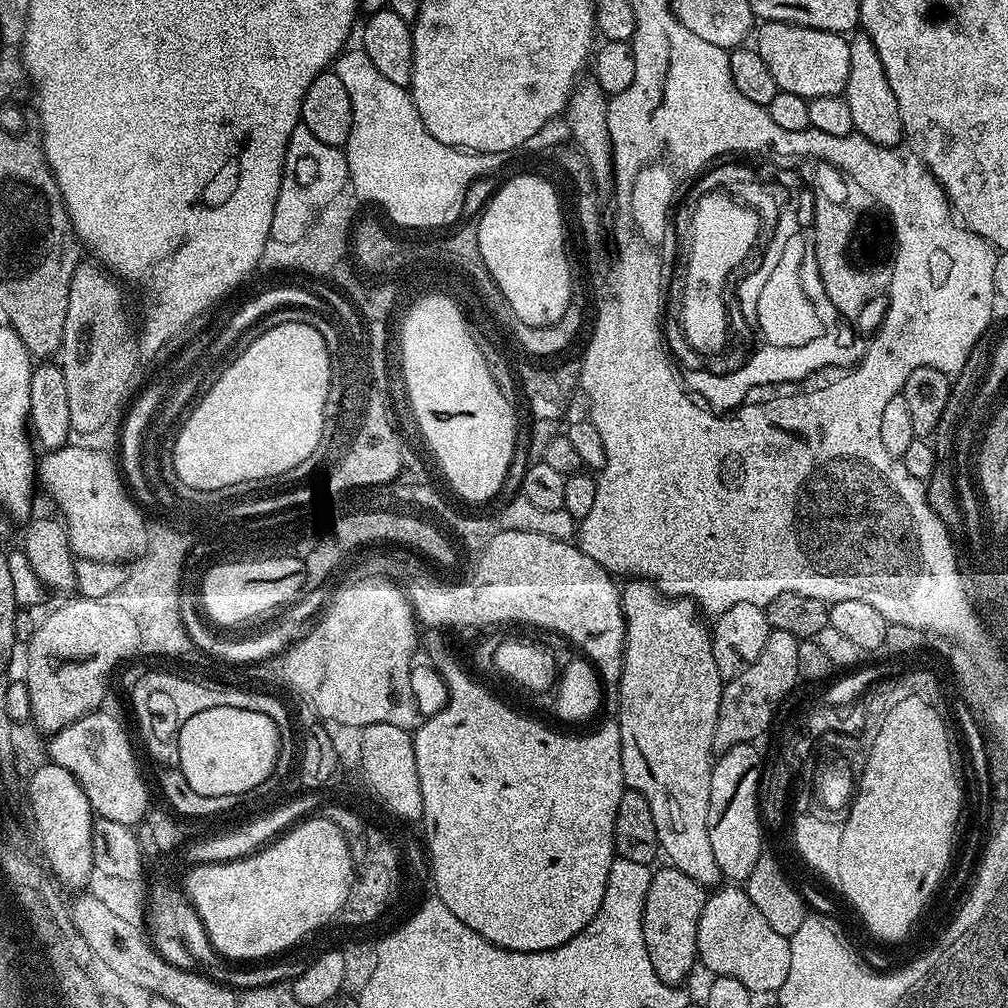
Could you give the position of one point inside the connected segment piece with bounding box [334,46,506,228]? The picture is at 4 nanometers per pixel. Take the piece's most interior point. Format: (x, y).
(418, 182)

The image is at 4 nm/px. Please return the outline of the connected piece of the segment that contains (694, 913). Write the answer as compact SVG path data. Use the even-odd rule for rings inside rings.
M663 867L653 871L650 890L646 890L646 906L642 910L642 942L646 942L646 954L650 958L650 966L654 966L654 974L658 974L664 984L680 986L691 974L692 967L698 964L698 918L702 918L709 893L705 885L694 882L694 878L682 874L682 870Z

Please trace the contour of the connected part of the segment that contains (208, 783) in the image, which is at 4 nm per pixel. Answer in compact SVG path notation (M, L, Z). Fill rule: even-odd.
M215 712L196 719L182 730L180 756L181 773L189 788L200 795L219 792L240 792L240 788L252 788L256 780L268 776L276 751L274 724L262 722L261 716Z

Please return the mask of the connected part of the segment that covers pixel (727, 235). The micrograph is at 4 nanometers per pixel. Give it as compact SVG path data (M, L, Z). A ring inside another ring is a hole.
M708 190L696 204L692 212L692 249L688 252L688 265L684 268L684 289L680 292L678 311L681 321L688 323L688 340L696 344L696 348L704 348L704 352L712 352L712 348L720 348L720 340L724 340L724 308L720 308L720 284L724 284L724 272L748 252L748 244L752 244L752 236L760 236L760 214L755 207L747 208L736 200L731 200L724 190Z

